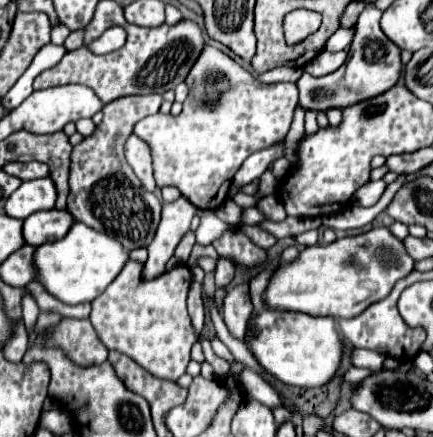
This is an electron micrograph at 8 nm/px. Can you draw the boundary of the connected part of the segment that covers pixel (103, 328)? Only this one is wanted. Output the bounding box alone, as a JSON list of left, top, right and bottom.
[91,260,197,380]

